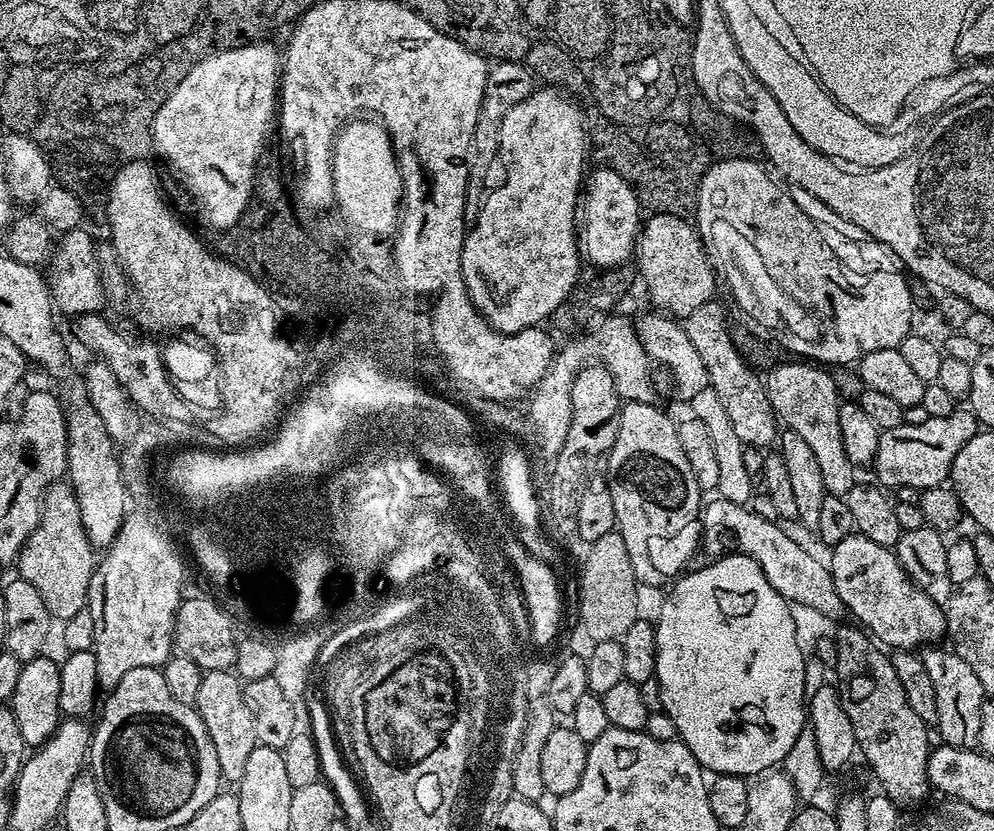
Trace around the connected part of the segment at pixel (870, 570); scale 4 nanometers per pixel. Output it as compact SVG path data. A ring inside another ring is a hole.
M853 534L842 538L842 542L831 545L832 560L830 559L830 571L832 581L836 587L838 598L842 598L845 609L857 616L859 623L881 645L892 650L916 650L929 642L936 642L939 636L943 637L946 632L946 621L944 619L944 608L936 605L927 596L925 589L916 584L904 573L896 553L893 549L878 546L878 542L870 542L870 538L859 534Z

